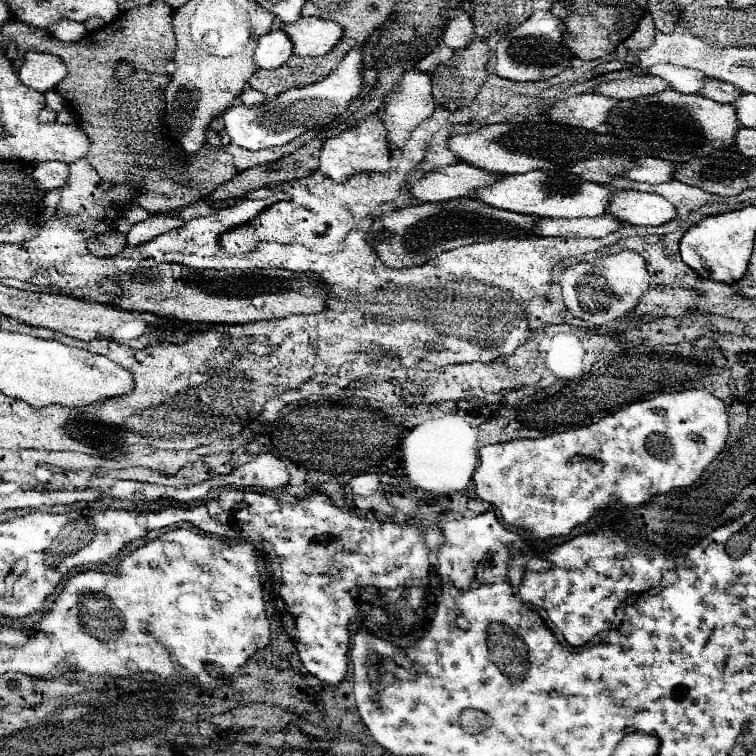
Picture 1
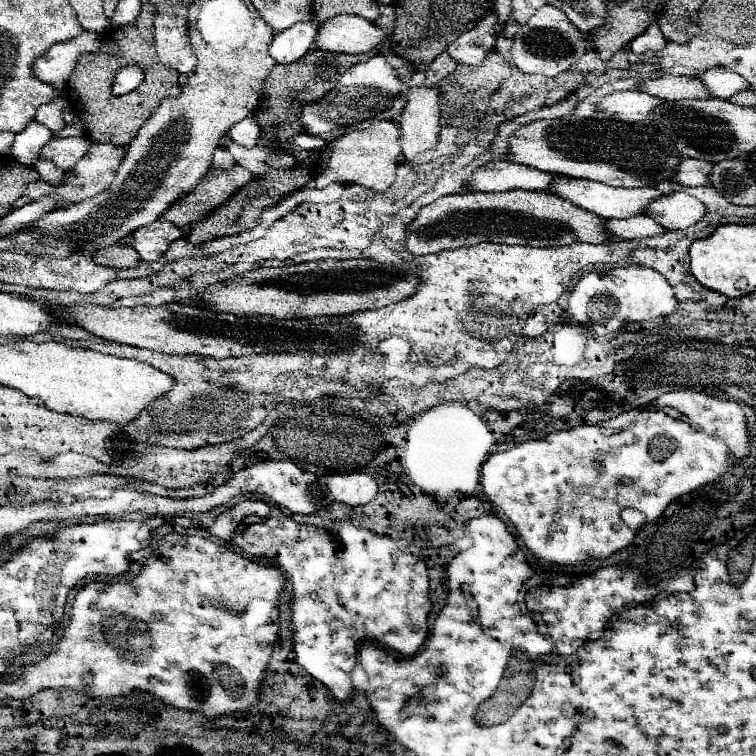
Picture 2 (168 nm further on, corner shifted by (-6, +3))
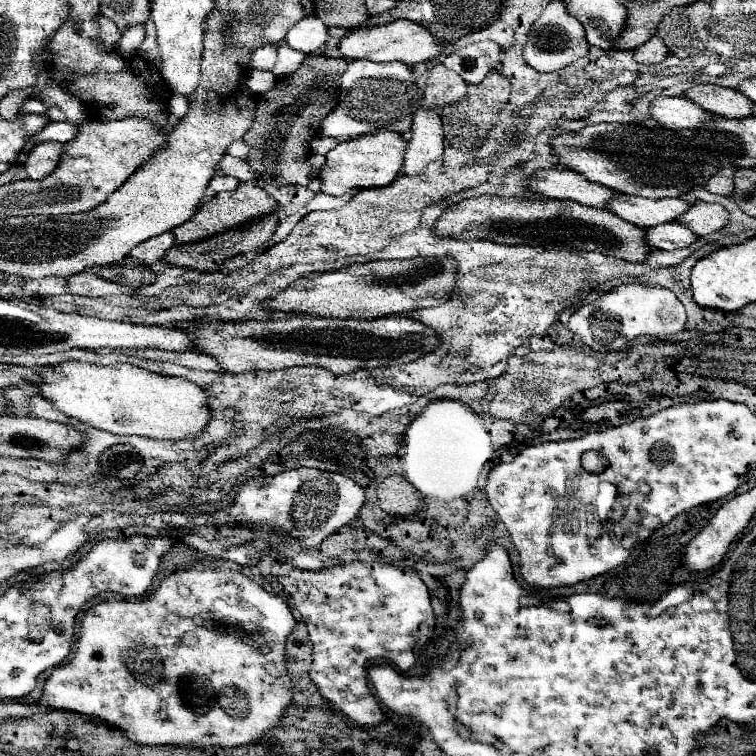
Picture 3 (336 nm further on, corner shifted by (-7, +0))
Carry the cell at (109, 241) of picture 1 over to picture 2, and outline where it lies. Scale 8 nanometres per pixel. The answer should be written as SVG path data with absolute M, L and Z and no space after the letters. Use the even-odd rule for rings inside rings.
M114 244L94 254L94 262L110 268L130 268L136 266L138 260L140 260L138 252L132 246L124 246L124 244Z

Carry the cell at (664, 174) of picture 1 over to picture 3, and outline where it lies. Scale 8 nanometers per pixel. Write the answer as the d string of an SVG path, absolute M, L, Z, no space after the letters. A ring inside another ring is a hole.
M721 167L719 173L715 177L711 177L711 181L707 183L707 191L717 193L717 195L731 195L733 193L733 177L735 177L735 169Z

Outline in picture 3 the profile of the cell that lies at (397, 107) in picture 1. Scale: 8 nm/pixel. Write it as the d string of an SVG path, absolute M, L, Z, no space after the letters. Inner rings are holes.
M419 109L413 115L413 127L411 127L411 141L405 153L405 175L419 175L429 163L443 157L443 127L441 117L435 113L435 109Z

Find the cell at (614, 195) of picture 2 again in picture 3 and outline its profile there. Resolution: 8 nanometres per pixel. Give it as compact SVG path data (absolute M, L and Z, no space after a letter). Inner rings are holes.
M617 195L615 201L611 201L609 211L619 215L621 219L635 223L639 227L657 227L663 223L677 221L683 213L689 211L689 203L683 199L643 199L633 195Z

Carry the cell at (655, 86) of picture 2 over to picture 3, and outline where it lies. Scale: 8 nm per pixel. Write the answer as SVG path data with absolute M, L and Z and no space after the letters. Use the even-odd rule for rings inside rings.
M697 85L687 91L687 99L695 101L703 109L727 117L727 119L745 119L753 117L753 101L739 93L737 89L725 89L717 85Z

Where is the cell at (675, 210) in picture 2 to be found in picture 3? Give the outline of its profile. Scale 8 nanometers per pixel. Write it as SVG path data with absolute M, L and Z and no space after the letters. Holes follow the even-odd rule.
M697 201L691 209L679 219L681 225L687 225L697 235L709 235L729 225L729 213L719 203L703 203Z

